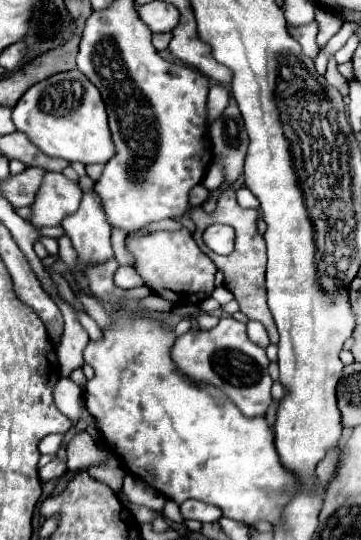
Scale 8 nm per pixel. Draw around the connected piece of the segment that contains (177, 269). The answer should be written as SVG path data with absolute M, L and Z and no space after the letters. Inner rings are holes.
M186 228L152 232L140 238L126 240L128 252L134 256L134 270L142 276L144 284L154 292L176 292L176 294L194 294L198 300L204 300L214 290L216 266L206 254L196 246L192 234Z

